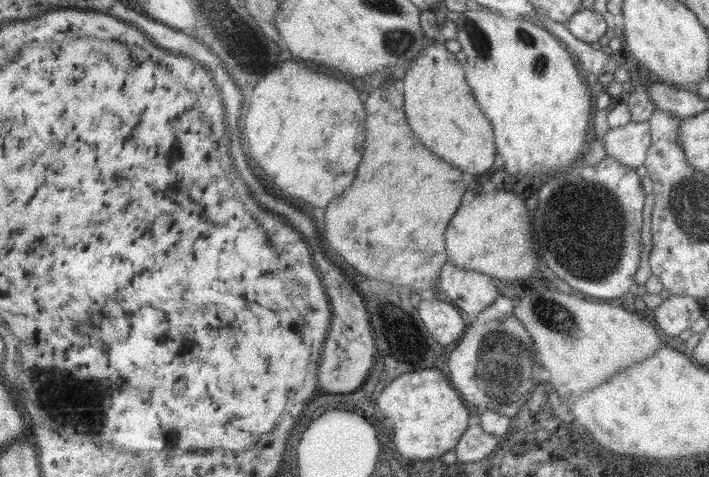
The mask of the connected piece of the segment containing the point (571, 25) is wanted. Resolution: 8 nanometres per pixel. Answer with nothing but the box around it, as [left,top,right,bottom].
[566,8,607,42]

